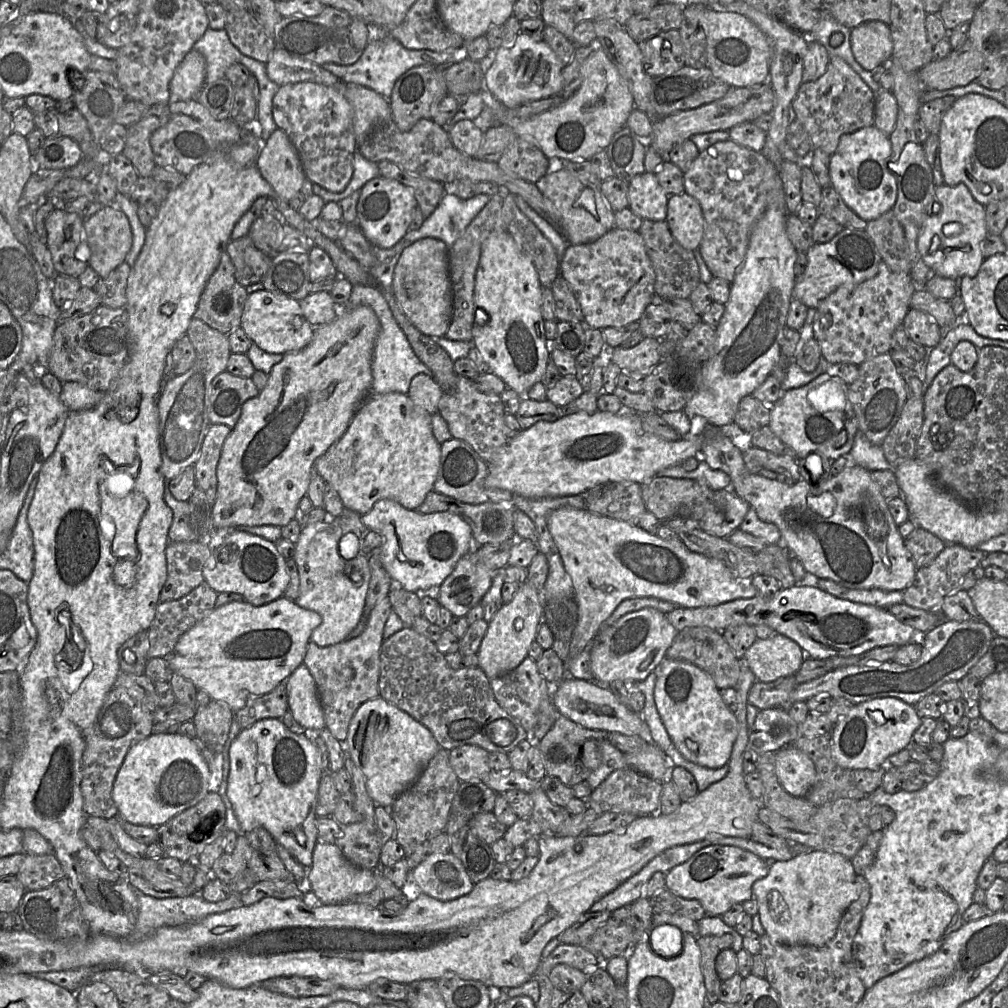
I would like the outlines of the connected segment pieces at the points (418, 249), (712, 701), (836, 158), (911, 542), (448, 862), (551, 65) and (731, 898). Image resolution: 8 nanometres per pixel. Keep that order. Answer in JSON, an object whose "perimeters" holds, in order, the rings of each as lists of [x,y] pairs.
{"perimeters":[[[[421,238],[403,250],[393,274],[393,294],[404,314],[419,331],[432,338],[443,337],[451,321],[449,251],[450,248],[440,239]]],[[[664,658],[653,671],[657,675],[654,698],[657,711],[677,750],[687,760],[708,768],[720,768],[729,762],[739,733],[736,715],[729,710],[713,678],[688,662]]],[[[871,125],[841,135],[836,151],[830,156],[831,186],[845,204],[867,222],[891,210],[895,204],[897,181],[888,168],[891,152],[890,138]]],[[[916,527],[905,538],[904,544],[911,552],[917,569],[931,563],[946,547],[942,539],[921,527]]],[[[451,852],[427,854],[412,874],[421,892],[440,901],[465,896],[474,886],[462,862]]],[[[519,33],[509,46],[495,51],[494,60],[485,74],[484,88],[507,108],[558,94],[564,88],[563,65],[544,41]]],[[[713,844],[668,871],[666,888],[682,898],[698,900],[706,916],[722,916],[733,905],[751,900],[754,882],[768,873],[768,864],[756,854],[737,846]]]]}

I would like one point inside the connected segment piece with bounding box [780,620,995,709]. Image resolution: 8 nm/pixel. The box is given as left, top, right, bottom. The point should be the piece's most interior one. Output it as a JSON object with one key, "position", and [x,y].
{"position":[951,649]}

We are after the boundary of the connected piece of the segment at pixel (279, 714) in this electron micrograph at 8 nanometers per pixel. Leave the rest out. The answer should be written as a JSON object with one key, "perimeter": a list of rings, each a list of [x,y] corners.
{"perimeter":[[[281,681],[269,693],[250,699],[242,709],[234,712],[234,718],[245,729],[262,719],[281,719],[287,710],[286,681]]]}

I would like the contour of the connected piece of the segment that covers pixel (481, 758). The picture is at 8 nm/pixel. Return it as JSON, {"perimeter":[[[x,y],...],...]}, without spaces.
{"perimeter":[[[463,745],[451,749],[449,762],[460,781],[481,780],[491,771],[489,753],[476,745]]]}

